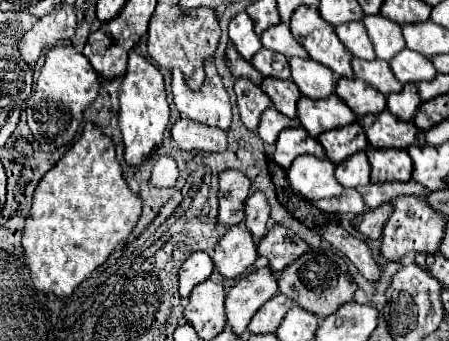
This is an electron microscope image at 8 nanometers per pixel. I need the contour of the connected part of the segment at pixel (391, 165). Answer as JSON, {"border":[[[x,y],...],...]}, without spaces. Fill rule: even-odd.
{"border":[[[373,150],[367,152],[371,162],[371,182],[409,182],[413,162],[407,150]]]}

